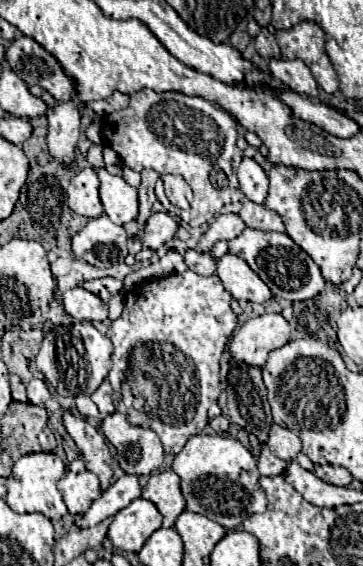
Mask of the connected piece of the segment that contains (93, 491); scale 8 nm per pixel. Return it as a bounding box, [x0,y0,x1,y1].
[58,470,100,514]

